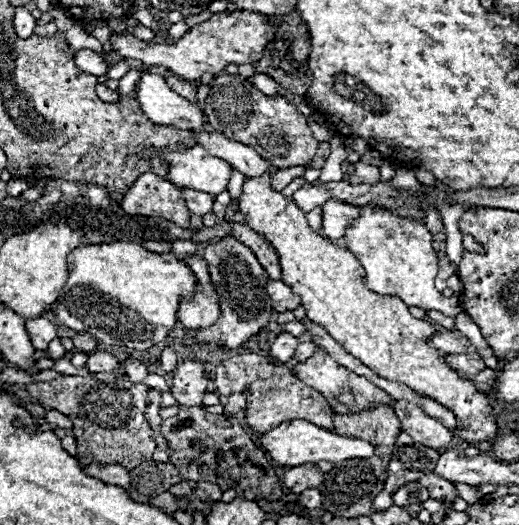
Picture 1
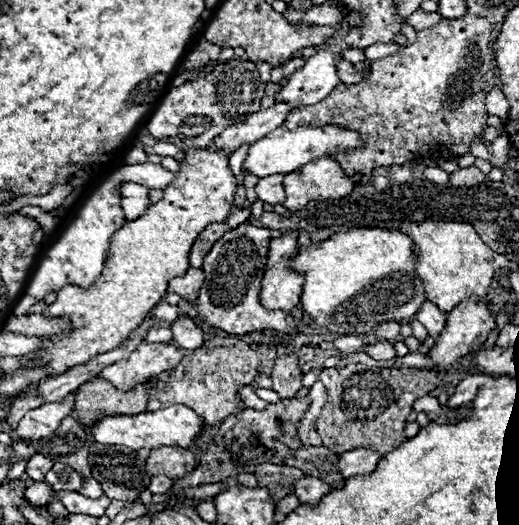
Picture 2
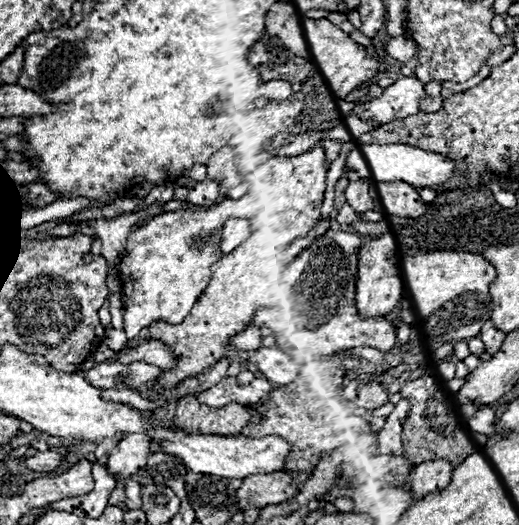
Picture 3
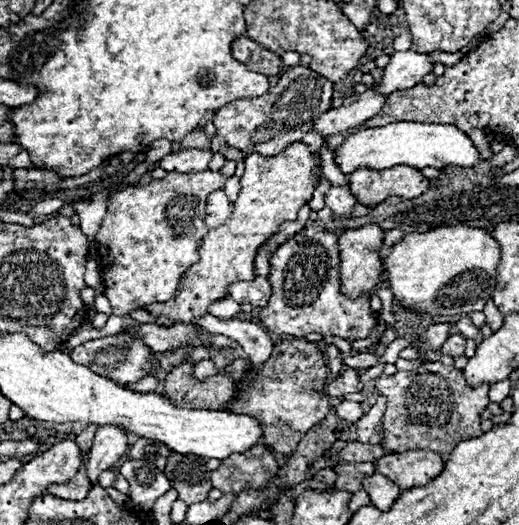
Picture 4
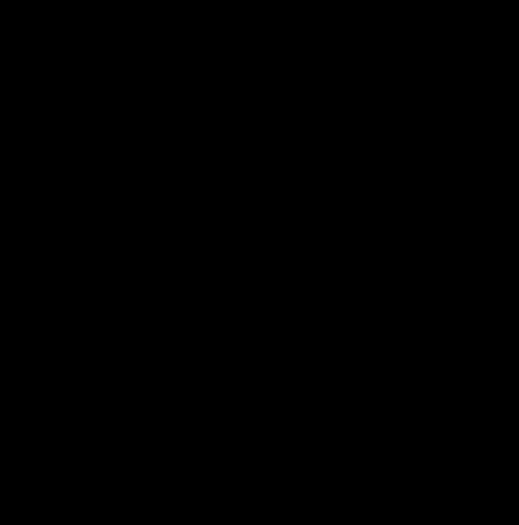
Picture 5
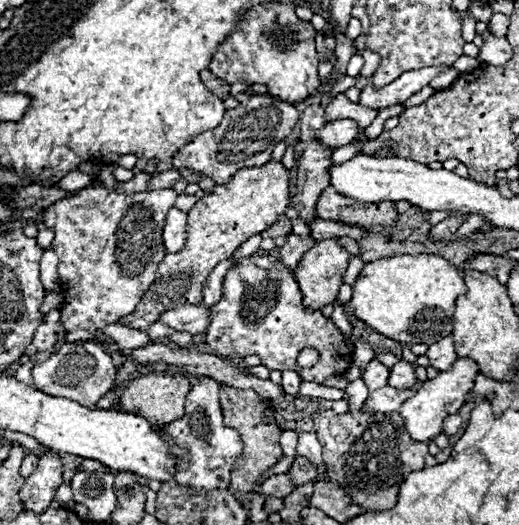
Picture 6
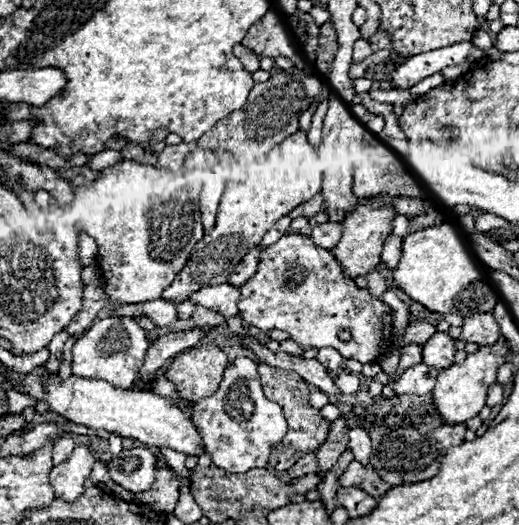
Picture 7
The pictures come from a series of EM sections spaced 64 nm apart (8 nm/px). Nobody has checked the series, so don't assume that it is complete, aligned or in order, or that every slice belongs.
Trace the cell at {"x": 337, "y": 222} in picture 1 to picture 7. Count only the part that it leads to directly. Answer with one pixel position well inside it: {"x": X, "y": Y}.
{"x": 212, "y": 192}

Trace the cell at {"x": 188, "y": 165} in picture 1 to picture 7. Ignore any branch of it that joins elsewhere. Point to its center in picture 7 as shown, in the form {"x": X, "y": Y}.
{"x": 440, "y": 183}

